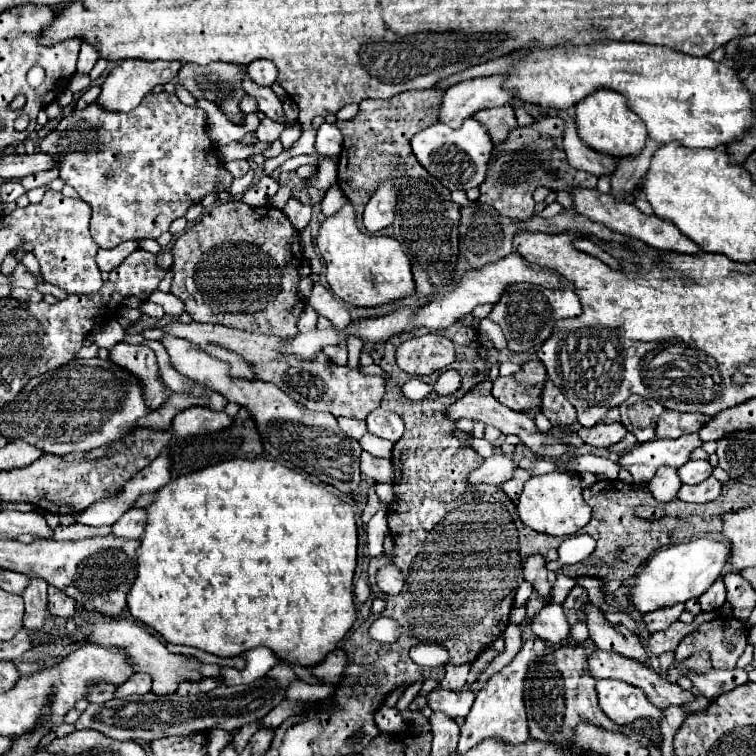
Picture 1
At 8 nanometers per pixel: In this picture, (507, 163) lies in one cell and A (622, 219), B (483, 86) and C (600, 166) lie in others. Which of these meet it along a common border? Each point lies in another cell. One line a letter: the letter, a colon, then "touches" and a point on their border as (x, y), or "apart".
A: touches (582, 188)
B: apart
C: touches (566, 156)

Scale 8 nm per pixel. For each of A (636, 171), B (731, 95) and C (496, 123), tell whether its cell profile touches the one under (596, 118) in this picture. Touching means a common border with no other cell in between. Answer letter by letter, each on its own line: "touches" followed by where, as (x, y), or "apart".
A: touches (637, 153)
B: touches (626, 104)
C: apart

